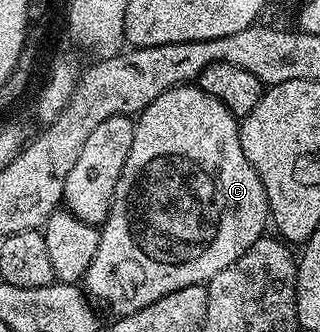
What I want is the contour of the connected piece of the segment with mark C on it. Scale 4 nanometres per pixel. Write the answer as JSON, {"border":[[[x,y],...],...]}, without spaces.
{"border":[[[196,84],[173,86],[171,90],[165,90],[163,94],[156,96],[156,100],[152,100],[152,104],[148,104],[148,108],[144,108],[142,113],[137,115],[132,148],[128,148],[128,160],[124,160],[122,175],[114,189],[114,199],[110,202],[110,211],[105,222],[100,226],[100,244],[96,248],[96,256],[92,256],[92,264],[88,264],[88,272],[84,279],[84,289],[87,295],[99,307],[107,306],[112,312],[111,315],[114,316],[131,314],[140,312],[140,308],[148,308],[148,304],[160,300],[160,296],[168,296],[168,292],[208,284],[216,276],[216,272],[224,272],[228,264],[240,260],[256,244],[258,238],[267,233],[266,226],[268,228],[268,223],[271,221],[268,196],[265,195],[260,176],[256,174],[252,164],[244,156],[239,123],[234,113],[224,108],[224,104],[216,100],[216,96],[208,96],[208,92],[204,92]]]}

